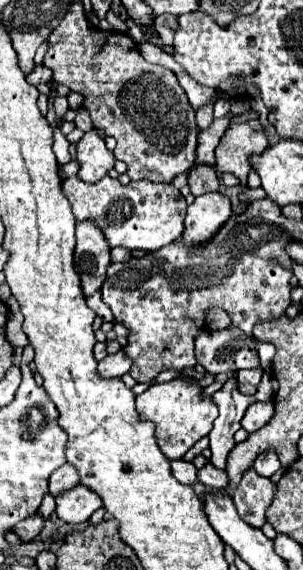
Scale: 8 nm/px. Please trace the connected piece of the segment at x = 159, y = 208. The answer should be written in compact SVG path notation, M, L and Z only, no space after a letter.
M105 175L97 183L85 183L79 177L63 181L63 195L69 199L77 221L95 221L103 231L109 247L125 247L155 251L181 237L185 231L185 197L169 183L153 183L149 179L121 185L117 179Z

